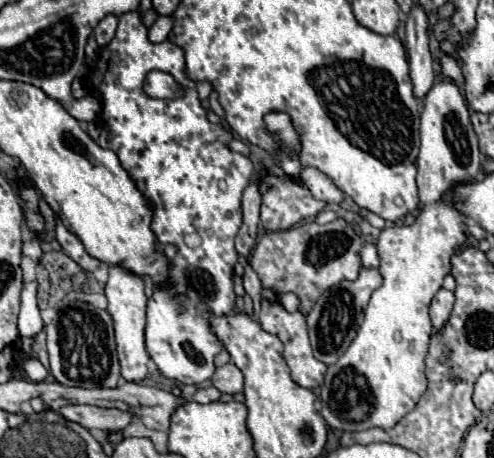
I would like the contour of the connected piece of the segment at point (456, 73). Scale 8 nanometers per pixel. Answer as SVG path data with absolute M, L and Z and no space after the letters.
M443 54L441 56L441 66L443 66L443 74L449 78L449 80L453 80L455 84L463 84L463 76L461 76L461 66L459 66L459 62L457 60L453 60L451 56L447 56L447 54Z

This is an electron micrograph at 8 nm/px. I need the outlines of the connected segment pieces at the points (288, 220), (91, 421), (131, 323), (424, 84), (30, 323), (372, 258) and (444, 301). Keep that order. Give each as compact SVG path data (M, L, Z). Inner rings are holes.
M267 174L259 182L259 192L263 196L261 224L269 232L289 230L299 222L315 218L325 208L325 202L315 200L311 192L291 176L277 178Z
M73 404L73 406L63 406L61 414L67 420L73 420L81 424L83 428L101 428L101 430L111 430L111 432L121 432L125 430L133 414L119 410L119 408L99 408L99 406L87 406L87 404Z
M121 264L109 266L109 280L105 284L105 296L109 302L107 312L113 318L121 376L129 382L139 382L147 378L147 362L149 362L149 354L145 350L145 334L143 334L145 332L145 306L147 306L145 284L137 274L123 268Z
M413 4L407 14L407 48L415 96L423 98L433 86L433 60L429 52L429 18L421 4Z
M25 284L21 292L21 312L17 320L17 332L21 338L35 338L43 330L43 320L37 308L37 284Z
M369 242L361 248L361 262L367 268L377 268L379 266L381 260L379 260L379 254L377 254L377 246L373 242Z
M439 288L439 292L433 296L429 316L431 316L431 322L433 322L435 330L441 330L447 324L451 308L453 308L453 302L455 302L453 292L449 292L445 288Z

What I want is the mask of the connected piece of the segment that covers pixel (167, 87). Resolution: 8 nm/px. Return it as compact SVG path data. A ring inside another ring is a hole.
M151 72L145 78L145 94L151 98L171 98L173 78L165 72Z

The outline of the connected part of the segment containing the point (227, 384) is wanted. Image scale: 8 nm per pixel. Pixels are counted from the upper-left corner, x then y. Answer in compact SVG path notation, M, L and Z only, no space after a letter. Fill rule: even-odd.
M227 362L221 368L217 368L211 380L213 380L213 386L223 394L243 392L243 374L233 362Z

